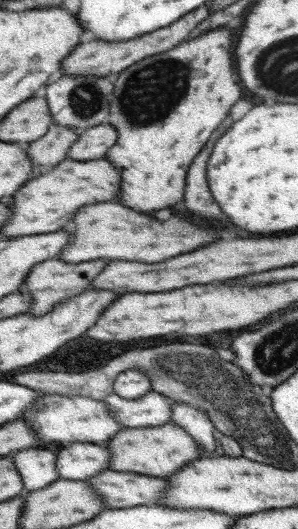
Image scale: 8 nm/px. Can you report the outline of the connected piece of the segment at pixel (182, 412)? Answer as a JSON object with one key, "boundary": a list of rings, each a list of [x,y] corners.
{"boundary":[[[174,401],[170,422],[178,427],[184,427],[184,431],[196,441],[204,456],[215,455],[214,424],[209,423],[206,412],[190,404]]]}

